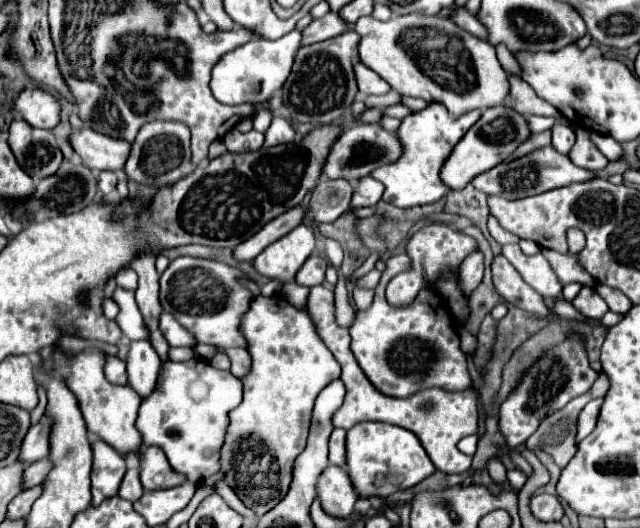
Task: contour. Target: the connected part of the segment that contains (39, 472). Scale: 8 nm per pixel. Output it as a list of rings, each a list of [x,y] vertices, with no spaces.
[[[47,459],[35,461],[33,465],[25,467],[25,477],[23,477],[23,481],[21,481],[21,489],[25,491],[25,489],[31,489],[31,487],[35,487],[35,485],[41,485],[41,481],[43,481],[45,475],[49,473],[49,469],[51,469],[51,465],[49,465]]]

